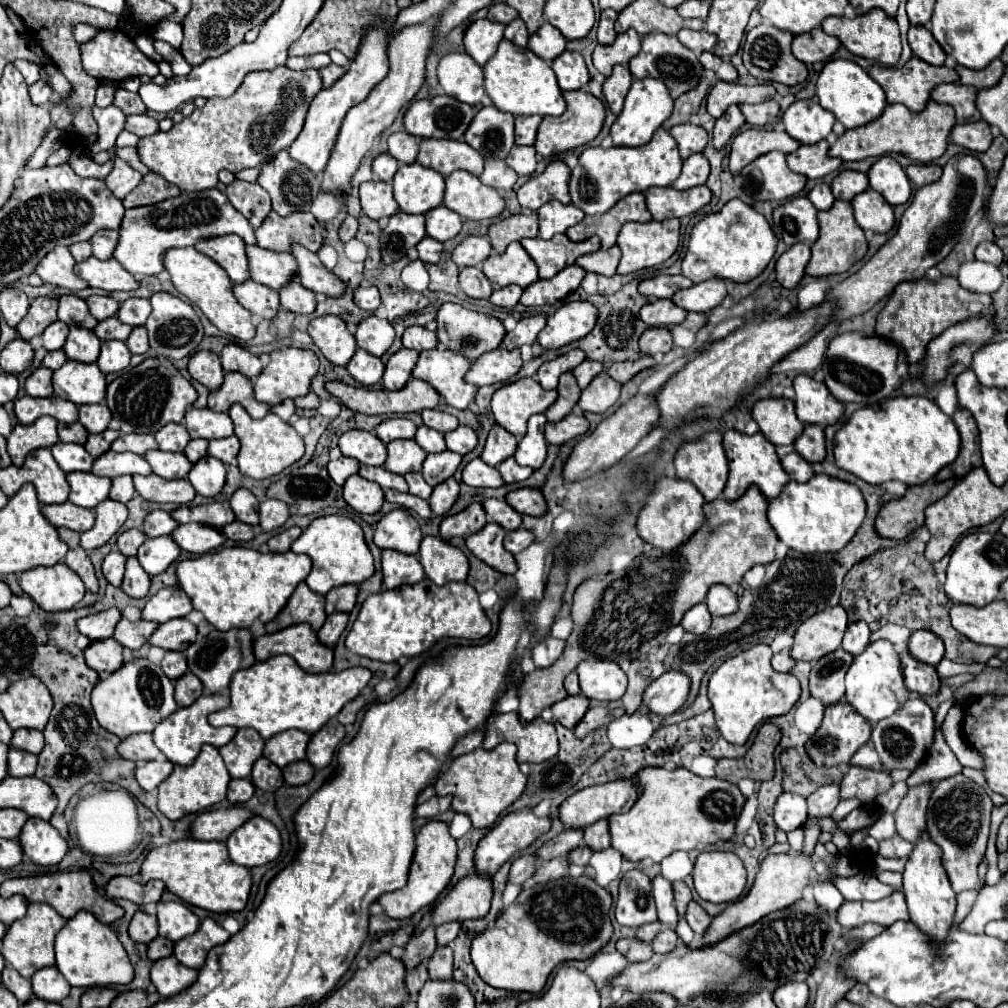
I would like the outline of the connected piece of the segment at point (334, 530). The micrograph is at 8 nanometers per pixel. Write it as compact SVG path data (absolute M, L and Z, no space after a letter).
M328 515L314 519L308 529L304 529L304 533L292 543L292 551L304 553L312 559L312 571L306 577L306 583L314 593L320 595L326 595L332 587L348 583L360 585L374 575L374 559L364 541L362 527L346 515Z

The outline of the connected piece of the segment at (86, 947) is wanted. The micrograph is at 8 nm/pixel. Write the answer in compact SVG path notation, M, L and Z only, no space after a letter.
M78 913L56 935L56 967L66 977L72 987L108 987L108 985L128 985L134 977L130 959L118 941L116 933L102 925L92 913Z

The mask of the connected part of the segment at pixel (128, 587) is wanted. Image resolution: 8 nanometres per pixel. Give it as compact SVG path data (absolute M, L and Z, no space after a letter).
M128 557L128 561L126 561L126 575L122 581L122 589L126 595L130 595L134 599L146 597L146 593L150 589L150 575L142 569L142 565L138 563L136 557Z

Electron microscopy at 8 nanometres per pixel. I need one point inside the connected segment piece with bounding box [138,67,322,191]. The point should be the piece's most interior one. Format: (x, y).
(265, 116)

